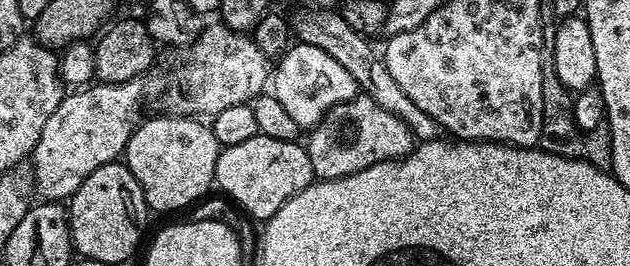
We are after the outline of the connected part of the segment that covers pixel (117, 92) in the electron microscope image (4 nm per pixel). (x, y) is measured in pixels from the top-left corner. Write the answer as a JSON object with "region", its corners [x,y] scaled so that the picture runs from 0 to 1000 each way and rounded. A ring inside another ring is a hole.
{"region":[[[237,289],[210,293],[200,308],[156,305],[152,316],[141,316],[133,331],[122,331],[105,350],[94,406],[87,406],[75,466],[68,466],[67,508],[62,511],[49,583],[52,695],[57,726],[71,741],[67,748],[108,752],[114,744],[125,692],[132,692],[132,677],[138,677],[138,662],[144,662],[151,632],[163,632],[163,617],[176,617],[197,583],[205,515],[225,455],[224,410],[229,406],[230,380],[243,365],[256,331],[252,297]]]}

